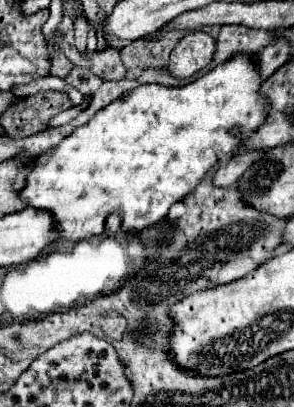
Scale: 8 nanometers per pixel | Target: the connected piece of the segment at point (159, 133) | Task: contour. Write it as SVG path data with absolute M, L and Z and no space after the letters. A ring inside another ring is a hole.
M236 53L232 59L216 65L212 71L208 71L204 77L182 85L182 87L164 87L164 85L140 85L136 89L132 89L130 93L126 93L126 97L120 97L118 101L112 101L110 105L106 105L104 109L100 109L90 123L78 127L72 135L68 135L60 145L54 147L54 151L48 155L46 163L36 165L32 169L32 173L26 179L26 185L22 189L22 199L26 199L32 207L36 209L48 209L52 211L52 215L56 217L56 225L58 225L58 235L60 239L66 241L82 241L88 237L96 237L96 235L104 235L106 229L106 219L110 213L118 213L120 221L122 221L122 231L140 231L144 227L150 227L154 223L158 223L160 219L166 219L170 205L174 205L176 201L184 199L190 191L194 191L194 187L198 185L198 181L204 179L204 175L218 165L220 155L234 155L238 153L238 149L242 147L242 141L246 137L250 137L250 133L258 131L260 123L264 123L266 119L266 111L268 111L268 97L260 91L262 87L262 79L258 77L258 69L254 69L254 59L248 53ZM232 129L240 129L238 133L232 133Z

